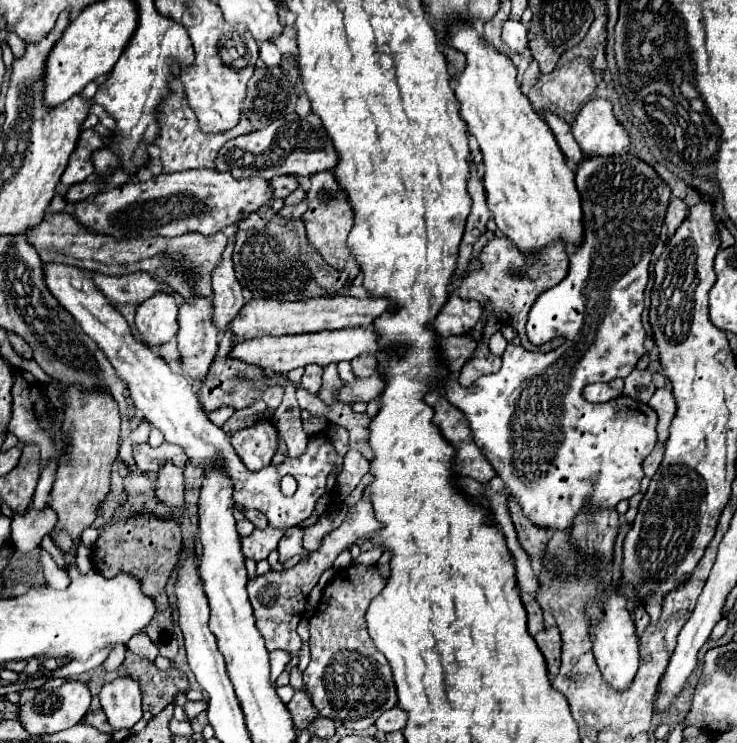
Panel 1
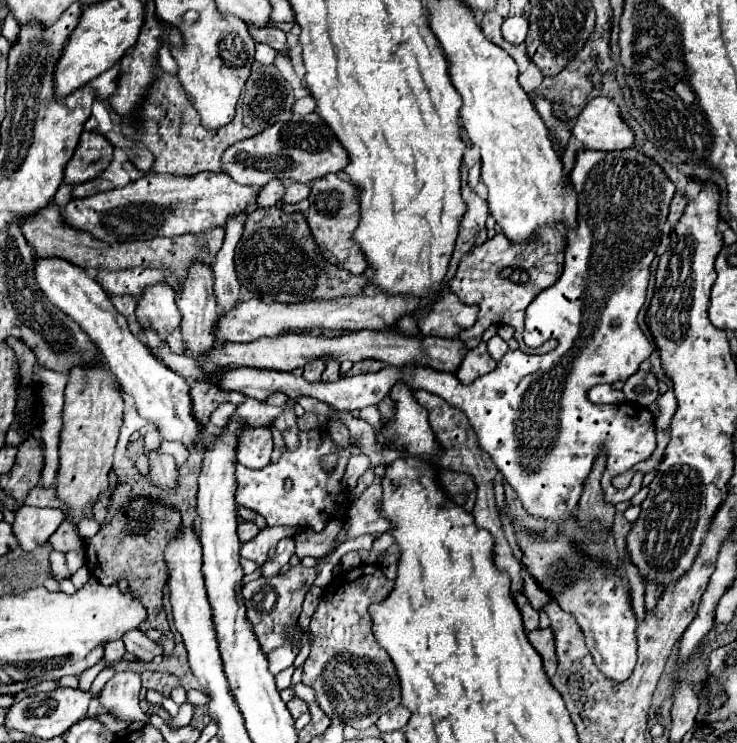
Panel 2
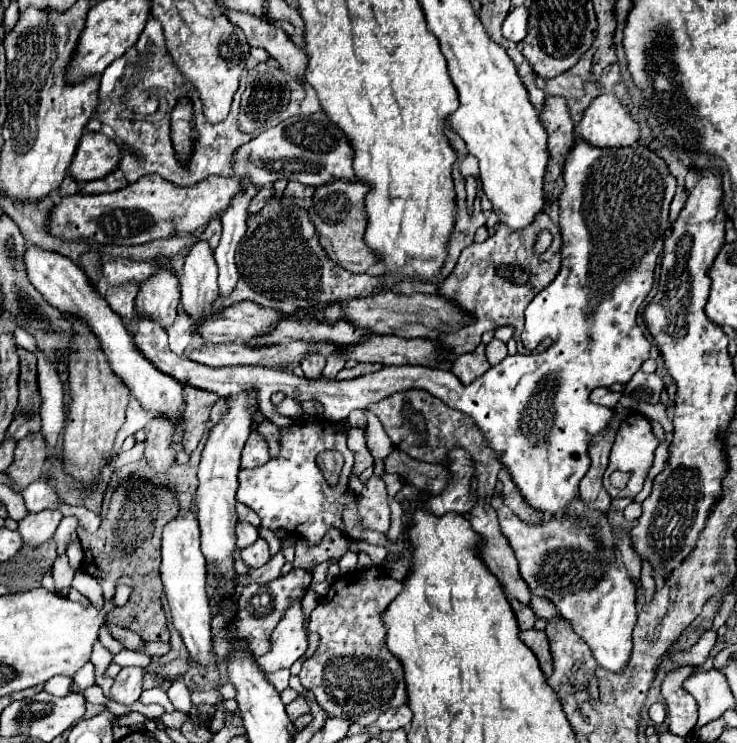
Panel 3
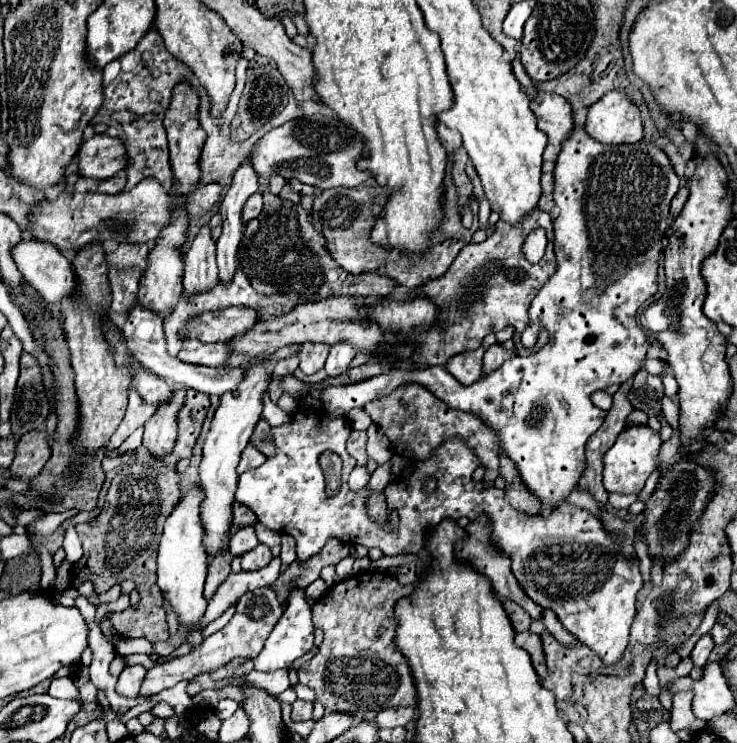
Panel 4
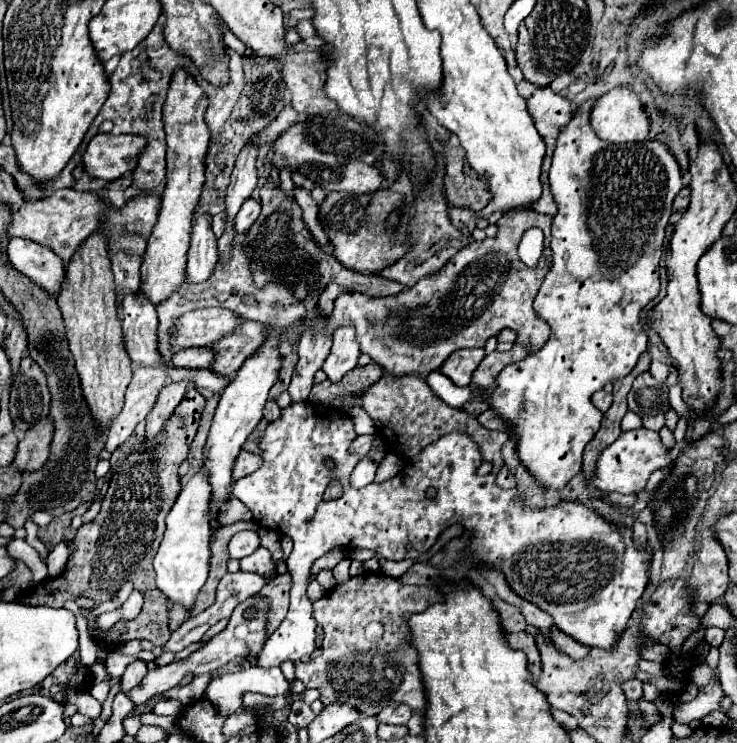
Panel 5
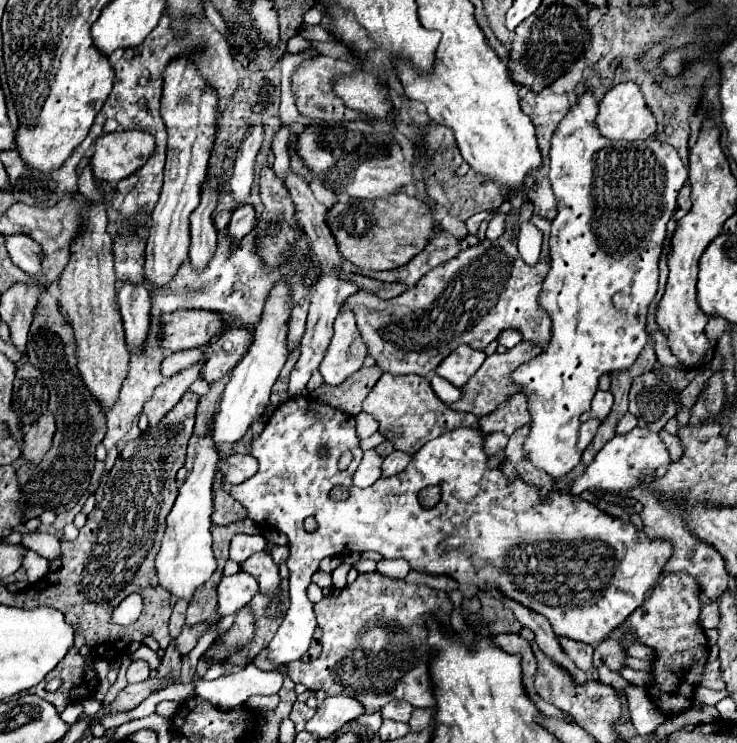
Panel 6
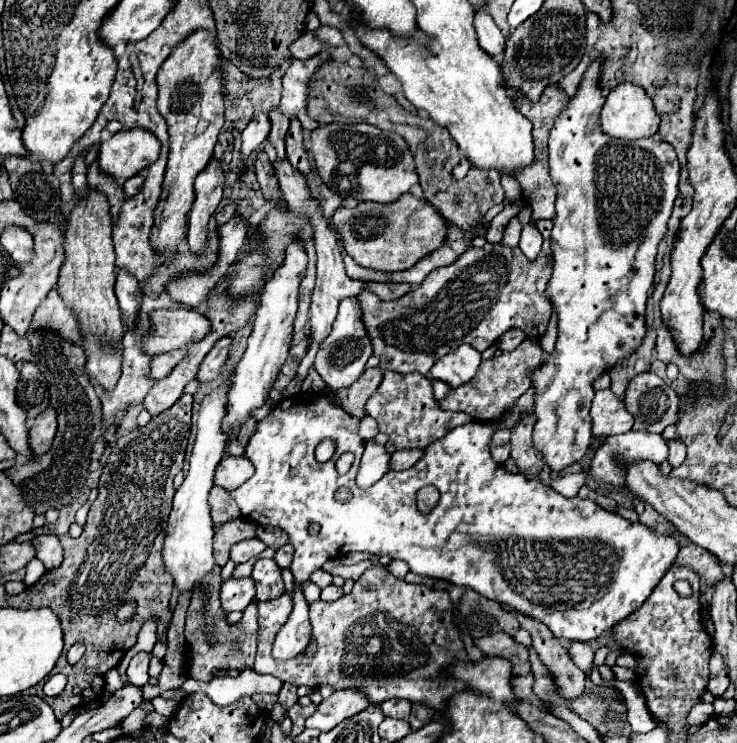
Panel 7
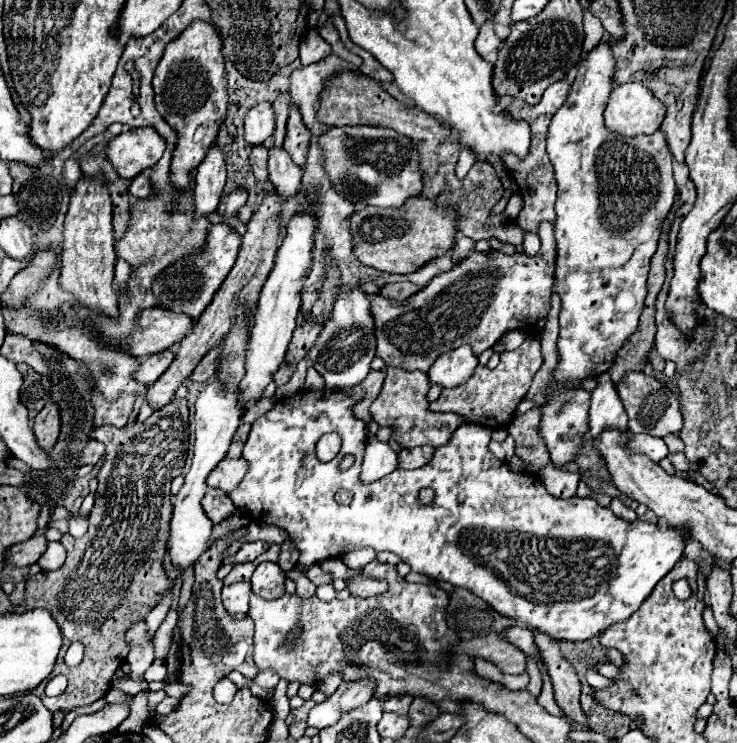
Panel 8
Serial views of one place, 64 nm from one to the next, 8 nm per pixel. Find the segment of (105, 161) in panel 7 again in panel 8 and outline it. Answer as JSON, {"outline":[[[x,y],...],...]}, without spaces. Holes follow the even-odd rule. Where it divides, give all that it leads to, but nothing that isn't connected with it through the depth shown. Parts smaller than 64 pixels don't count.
{"outline":[[[134,128],[134,130],[122,132],[108,144],[108,160],[112,162],[120,178],[132,180],[146,168],[152,168],[162,158],[164,150],[166,150],[166,140],[154,128]]]}

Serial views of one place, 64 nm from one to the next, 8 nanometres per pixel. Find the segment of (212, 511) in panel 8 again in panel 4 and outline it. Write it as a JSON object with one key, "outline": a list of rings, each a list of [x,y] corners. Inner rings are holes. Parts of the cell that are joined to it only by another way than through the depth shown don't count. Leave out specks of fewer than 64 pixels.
{"outline":[[[236,502],[232,504],[232,524],[240,524],[240,526],[254,526],[258,520],[252,514],[252,510],[248,510],[244,504]]]}

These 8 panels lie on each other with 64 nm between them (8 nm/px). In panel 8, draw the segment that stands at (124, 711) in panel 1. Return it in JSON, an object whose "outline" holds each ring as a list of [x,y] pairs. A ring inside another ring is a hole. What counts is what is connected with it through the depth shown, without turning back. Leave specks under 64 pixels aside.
{"outline":[[[144,620],[130,624],[126,630],[126,644],[130,646],[126,662],[130,664],[132,680],[142,680],[142,674],[154,662],[154,644],[148,636],[148,626]]]}

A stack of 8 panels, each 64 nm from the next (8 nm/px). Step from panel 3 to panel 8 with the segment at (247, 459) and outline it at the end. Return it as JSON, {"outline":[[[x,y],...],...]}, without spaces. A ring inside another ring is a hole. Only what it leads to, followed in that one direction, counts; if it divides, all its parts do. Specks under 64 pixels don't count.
{"outline":[[[224,458],[212,470],[212,474],[208,474],[208,486],[218,488],[224,494],[230,494],[240,484],[246,470],[248,470],[248,462],[244,462],[244,458],[238,458],[238,460]]]}

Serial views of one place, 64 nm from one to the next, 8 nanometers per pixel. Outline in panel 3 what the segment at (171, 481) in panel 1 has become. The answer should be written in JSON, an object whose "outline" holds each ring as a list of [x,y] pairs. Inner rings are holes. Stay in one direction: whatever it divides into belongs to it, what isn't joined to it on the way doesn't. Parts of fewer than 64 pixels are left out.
{"outline":[[[158,414],[158,418],[146,424],[144,456],[148,458],[148,466],[156,476],[162,476],[174,464],[174,450],[172,450],[174,432],[176,432],[176,422],[172,422],[172,418],[164,414]]]}

